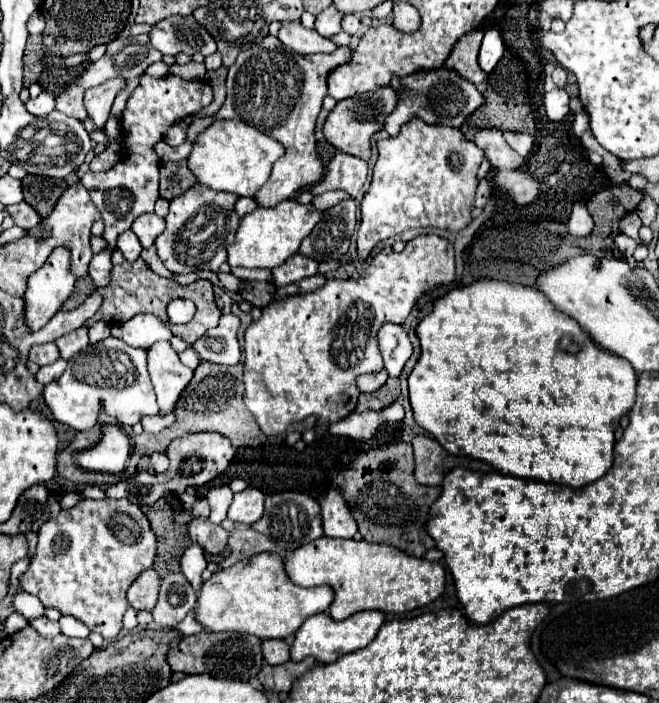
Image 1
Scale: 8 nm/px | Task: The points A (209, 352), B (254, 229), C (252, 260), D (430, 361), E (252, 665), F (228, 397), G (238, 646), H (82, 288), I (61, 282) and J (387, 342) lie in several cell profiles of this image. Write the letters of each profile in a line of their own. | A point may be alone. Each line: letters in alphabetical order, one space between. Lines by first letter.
A
B C
D
E G
F
H
I
J

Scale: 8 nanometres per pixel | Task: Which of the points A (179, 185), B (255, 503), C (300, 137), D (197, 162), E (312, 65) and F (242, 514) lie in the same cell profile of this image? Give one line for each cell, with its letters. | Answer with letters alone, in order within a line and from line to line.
A
B F
C E
D

